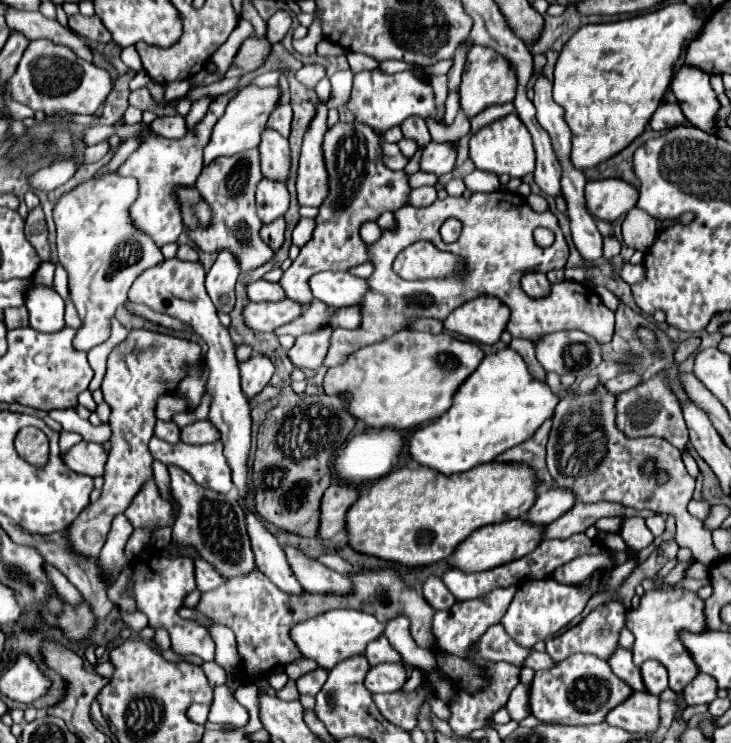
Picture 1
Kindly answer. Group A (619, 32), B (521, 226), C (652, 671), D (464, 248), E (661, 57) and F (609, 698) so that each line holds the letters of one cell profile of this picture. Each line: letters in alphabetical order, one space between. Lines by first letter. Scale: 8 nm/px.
A E
B D
C
F

